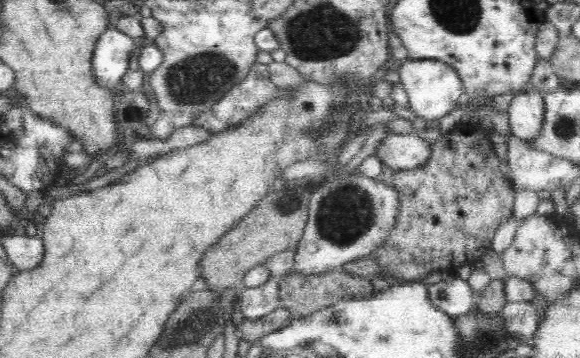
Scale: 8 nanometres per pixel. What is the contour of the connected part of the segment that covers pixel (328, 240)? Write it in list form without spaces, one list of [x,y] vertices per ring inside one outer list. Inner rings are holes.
[[[358,173],[332,178],[330,183],[324,183],[318,191],[314,191],[308,205],[308,221],[304,228],[302,239],[296,245],[294,267],[291,272],[296,274],[321,274],[341,267],[355,259],[366,257],[378,245],[386,241],[390,231],[396,225],[396,217],[400,211],[400,195],[384,180],[368,178]]]

